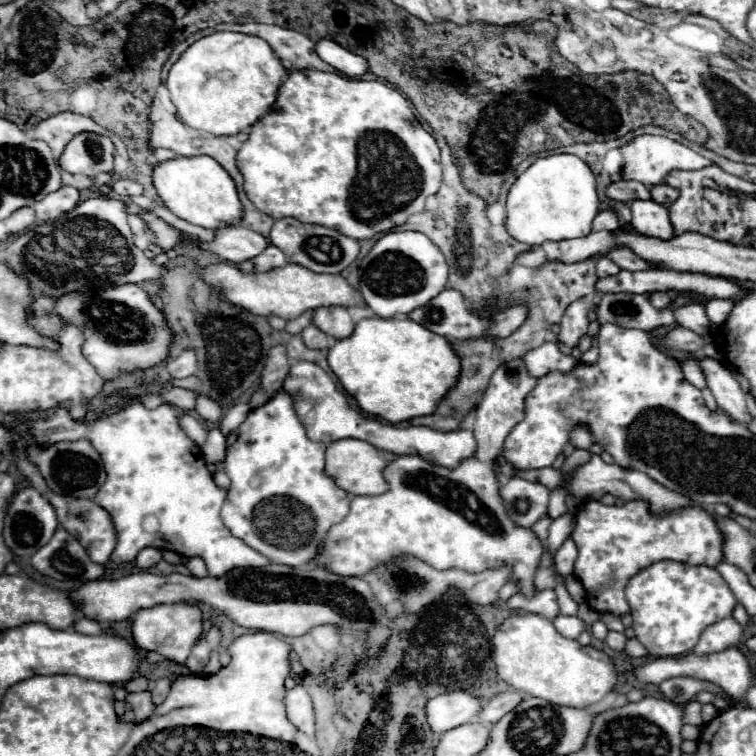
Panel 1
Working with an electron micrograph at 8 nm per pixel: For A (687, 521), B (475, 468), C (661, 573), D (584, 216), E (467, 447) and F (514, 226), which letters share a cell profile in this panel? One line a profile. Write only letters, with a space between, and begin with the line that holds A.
A
B
C
D F
E

